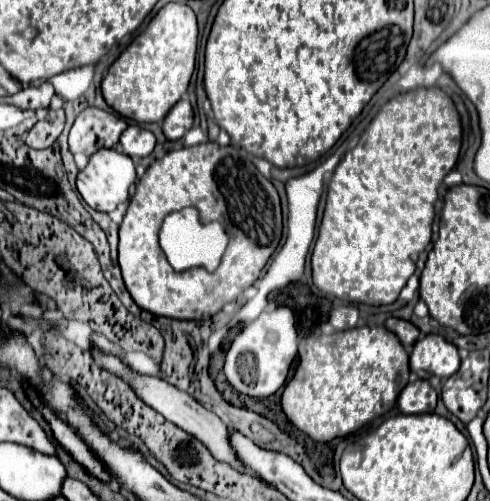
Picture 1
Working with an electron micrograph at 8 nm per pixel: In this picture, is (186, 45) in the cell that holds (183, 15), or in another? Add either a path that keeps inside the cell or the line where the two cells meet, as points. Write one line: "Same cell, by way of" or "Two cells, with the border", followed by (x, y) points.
Same cell, by way of (178, 31)

